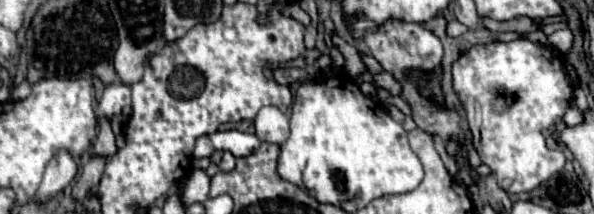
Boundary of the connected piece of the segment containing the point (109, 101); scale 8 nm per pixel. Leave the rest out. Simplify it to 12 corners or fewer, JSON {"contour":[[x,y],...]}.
{"contour":[[130,85],[106,87],[96,107],[98,117],[118,115],[130,105]]}

